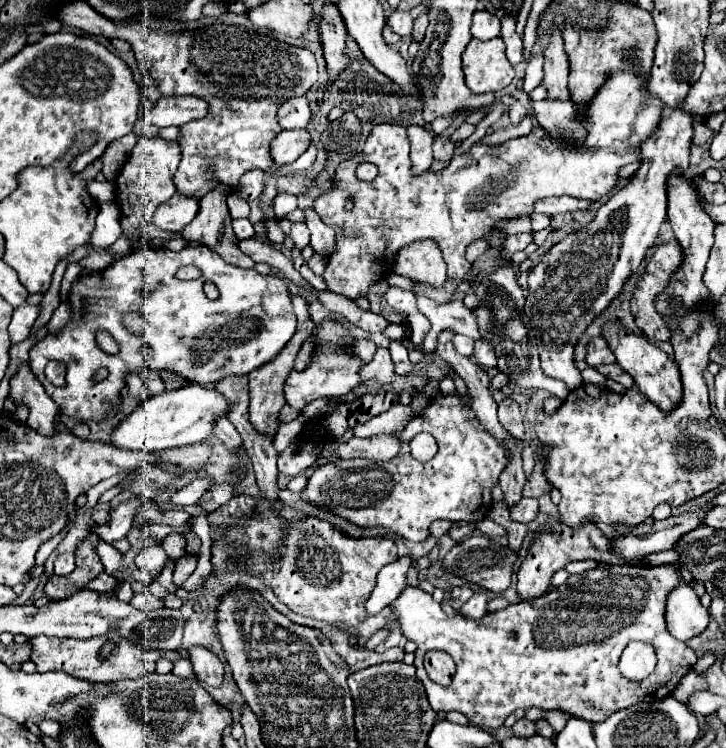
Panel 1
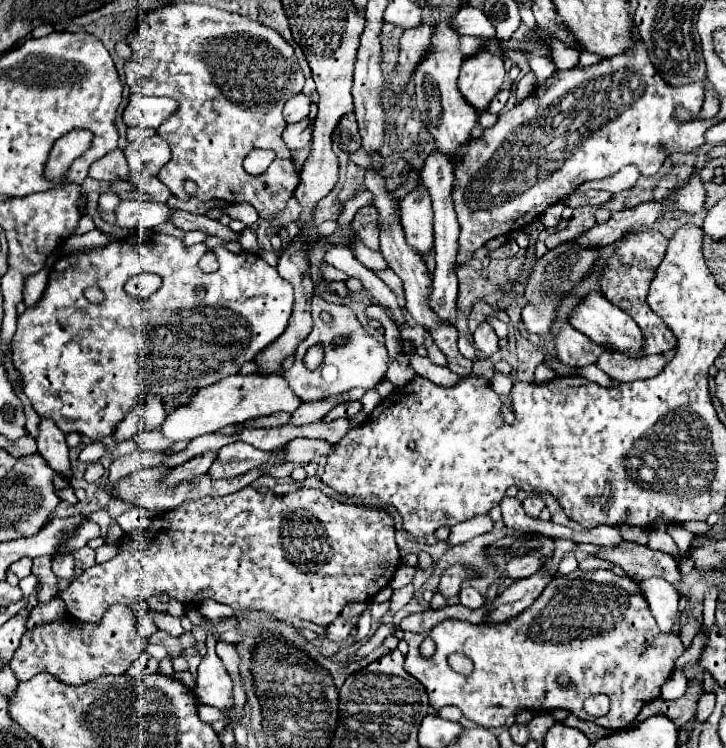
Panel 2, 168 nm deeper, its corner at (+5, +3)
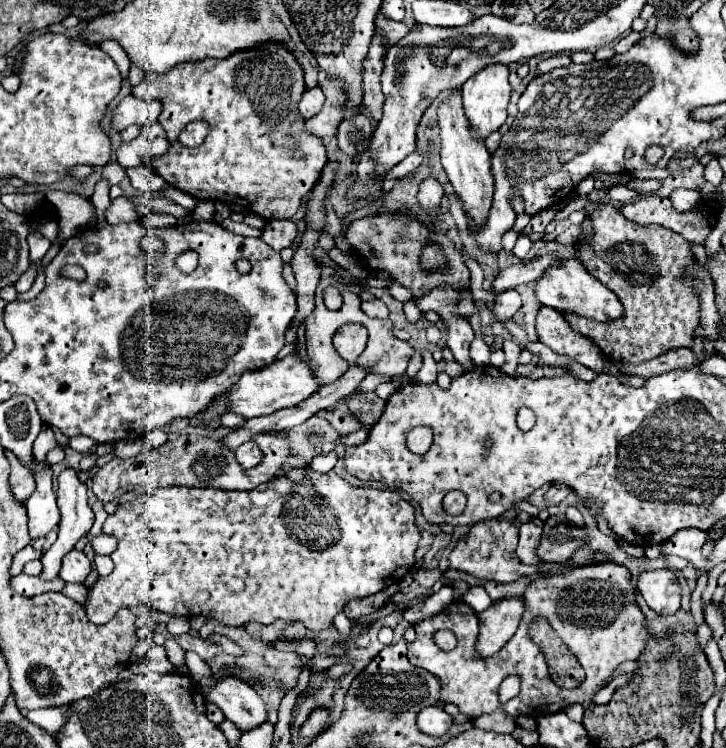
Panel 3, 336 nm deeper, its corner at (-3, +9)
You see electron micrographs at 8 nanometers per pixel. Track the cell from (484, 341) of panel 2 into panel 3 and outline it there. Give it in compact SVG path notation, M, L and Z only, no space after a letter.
M505 290L495 298L493 314L499 322L503 322L503 320L509 320L519 308L521 308L521 298L519 298L517 290Z

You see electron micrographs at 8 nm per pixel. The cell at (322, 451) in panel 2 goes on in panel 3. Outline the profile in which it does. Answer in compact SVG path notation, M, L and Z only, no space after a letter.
M263 433L256 435L252 441L263 451L263 462L257 464L251 470L245 470L239 466L235 452L229 450L221 440L213 440L199 434L185 434L177 440L167 440L163 446L141 452L133 458L121 460L113 458L105 466L101 466L93 478L93 492L101 502L129 502L135 496L141 496L145 492L153 492L165 486L223 486L229 490L253 490L259 484L271 480L275 472L281 468L285 458L291 454L289 440L275 436L275 434Z

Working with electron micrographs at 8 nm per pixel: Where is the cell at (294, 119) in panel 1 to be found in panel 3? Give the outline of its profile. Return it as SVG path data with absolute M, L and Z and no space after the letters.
M313 88L313 90L307 90L299 102L299 112L303 118L313 118L321 112L323 108L323 102L325 102L325 96L321 92L321 88Z

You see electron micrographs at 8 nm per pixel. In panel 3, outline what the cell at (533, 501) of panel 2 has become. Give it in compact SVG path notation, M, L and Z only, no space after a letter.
M551 484L551 488L545 494L545 500L549 506L559 504L561 500L565 500L569 496L569 492L571 492L571 488L567 484Z

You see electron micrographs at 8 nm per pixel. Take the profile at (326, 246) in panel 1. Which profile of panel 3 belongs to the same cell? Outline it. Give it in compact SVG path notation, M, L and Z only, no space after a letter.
M429 352L423 354L423 368L415 376L415 384L433 384L437 380L437 364Z

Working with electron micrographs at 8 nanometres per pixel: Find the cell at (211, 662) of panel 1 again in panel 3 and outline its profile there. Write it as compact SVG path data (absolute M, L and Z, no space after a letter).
M225 678L225 682L213 686L207 698L215 702L225 718L233 722L241 732L253 730L267 722L269 714L265 702L251 686L237 682L237 678Z

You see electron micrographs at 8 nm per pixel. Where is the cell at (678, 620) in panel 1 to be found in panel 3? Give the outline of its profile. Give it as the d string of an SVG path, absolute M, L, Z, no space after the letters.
M647 570L637 578L637 588L647 606L661 616L675 614L681 602L679 580L671 570Z

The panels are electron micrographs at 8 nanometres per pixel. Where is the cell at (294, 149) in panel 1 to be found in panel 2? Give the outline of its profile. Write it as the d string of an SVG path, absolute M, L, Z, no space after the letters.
M305 118L305 120L297 122L297 124L289 124L289 126L285 128L285 132L283 132L281 138L283 138L285 146L287 146L291 152L305 148L305 146L311 142L311 124L309 124L309 120Z

